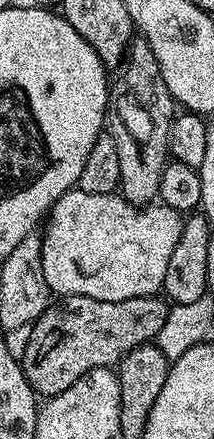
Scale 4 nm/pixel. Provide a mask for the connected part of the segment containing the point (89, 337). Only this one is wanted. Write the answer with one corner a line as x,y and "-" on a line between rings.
66,295
50,305
31,324
31,337
27,341
27,349
19,355
23,373
38,396
52,397
63,393
63,389
71,389
71,385
75,385
75,381
79,381
91,369
120,364
121,358
131,353
131,349
156,340
159,329
163,329
163,321
167,321
168,312
166,300
157,295
135,297
122,303
95,301
82,295

